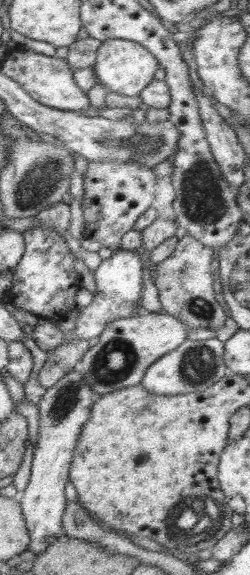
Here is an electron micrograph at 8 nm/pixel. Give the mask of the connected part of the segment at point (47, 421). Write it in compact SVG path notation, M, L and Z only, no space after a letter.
M74 369L47 389L38 403L40 427L33 449L30 482L18 497L31 539L27 550L32 553L40 554L63 534L63 515L68 503L65 495L66 483L70 482L69 471L74 448L86 421L90 421L94 402L100 396L94 394L90 387L84 386L84 376Z

